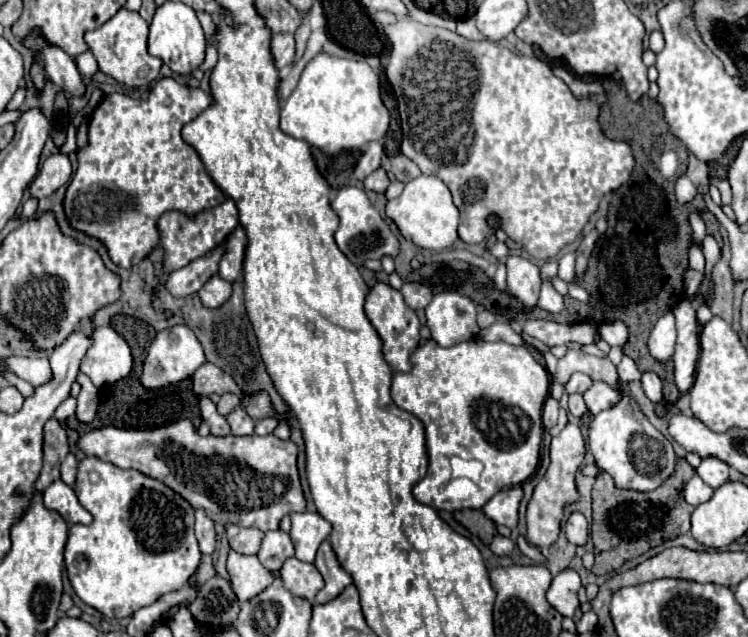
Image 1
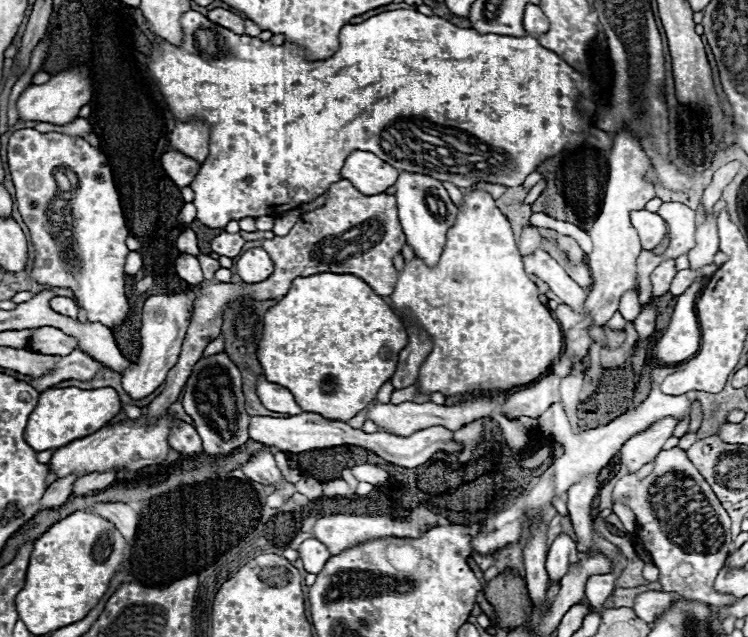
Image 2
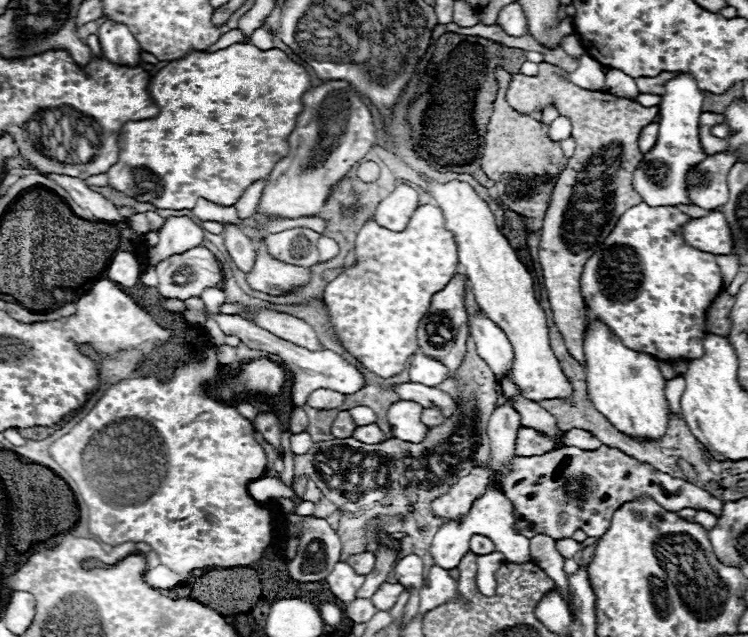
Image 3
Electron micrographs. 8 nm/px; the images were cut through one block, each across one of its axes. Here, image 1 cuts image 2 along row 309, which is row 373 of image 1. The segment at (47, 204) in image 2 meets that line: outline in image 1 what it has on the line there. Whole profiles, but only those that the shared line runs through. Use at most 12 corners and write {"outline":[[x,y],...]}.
{"outline":[[110,326],[92,332],[80,364],[96,388],[126,378],[132,354]]}

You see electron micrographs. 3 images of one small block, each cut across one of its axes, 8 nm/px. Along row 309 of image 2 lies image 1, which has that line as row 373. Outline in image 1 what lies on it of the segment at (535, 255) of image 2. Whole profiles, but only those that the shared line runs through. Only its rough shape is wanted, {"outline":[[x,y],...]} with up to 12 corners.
{"outline":[[574,372],[564,384],[568,394],[582,394],[592,380],[582,372]]}

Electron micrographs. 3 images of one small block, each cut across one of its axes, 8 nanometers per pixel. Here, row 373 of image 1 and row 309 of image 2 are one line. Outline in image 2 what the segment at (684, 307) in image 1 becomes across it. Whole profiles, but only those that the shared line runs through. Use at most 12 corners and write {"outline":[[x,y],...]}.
{"outline":[[704,278],[678,296],[656,344],[662,366],[690,360],[700,346],[696,298]]}

